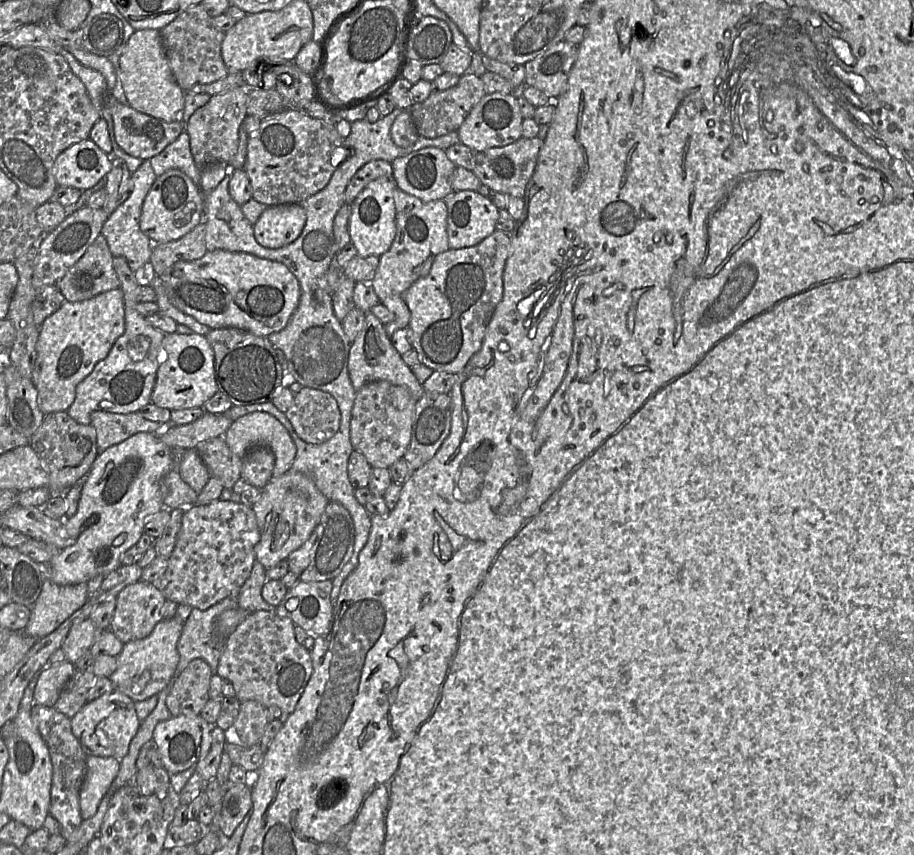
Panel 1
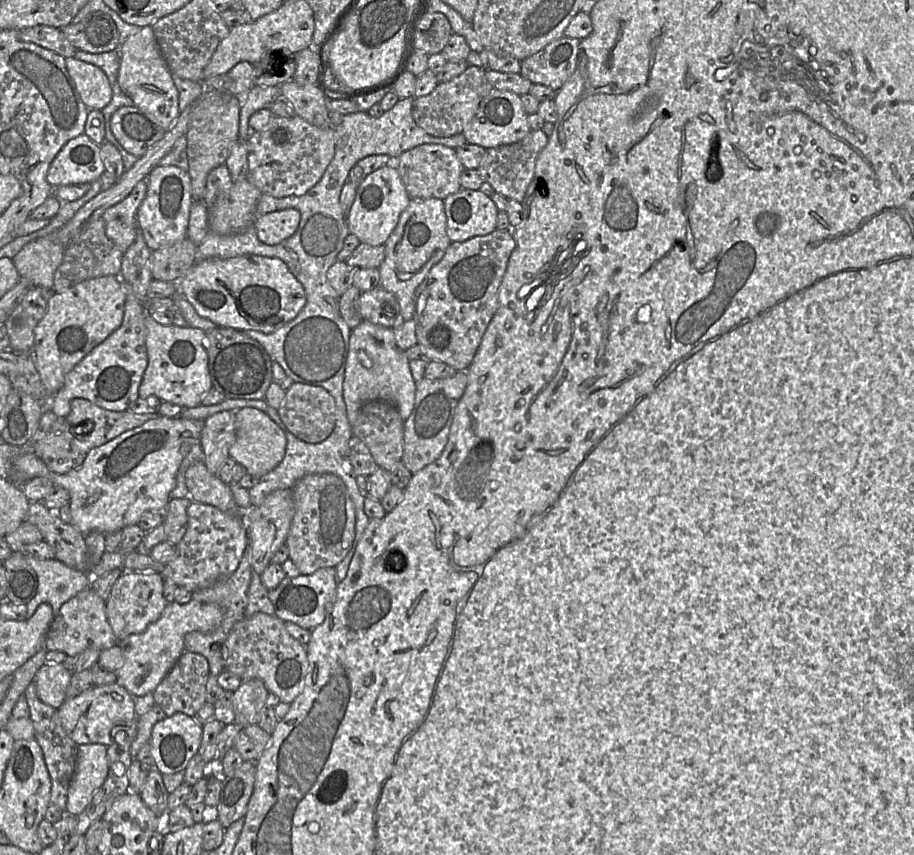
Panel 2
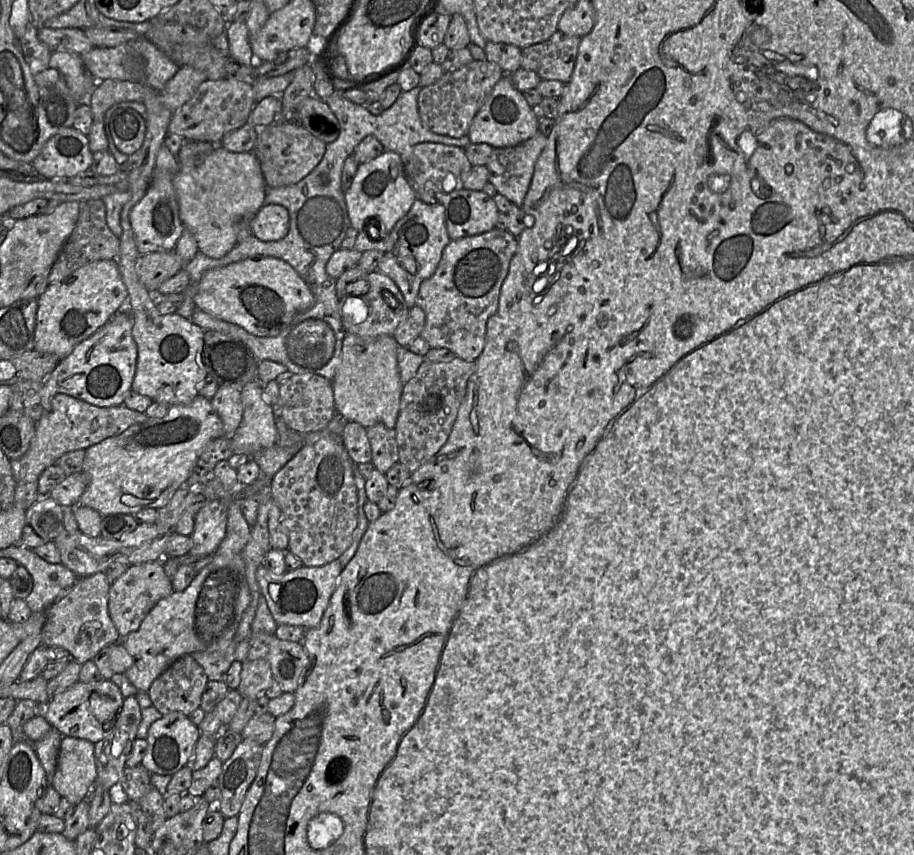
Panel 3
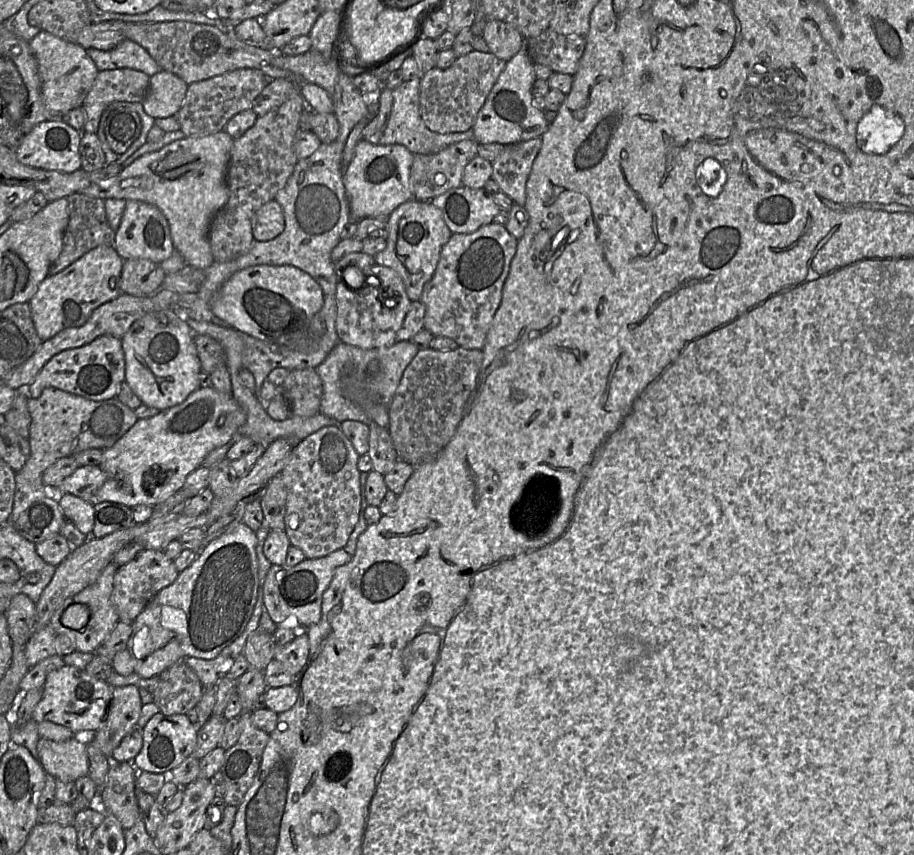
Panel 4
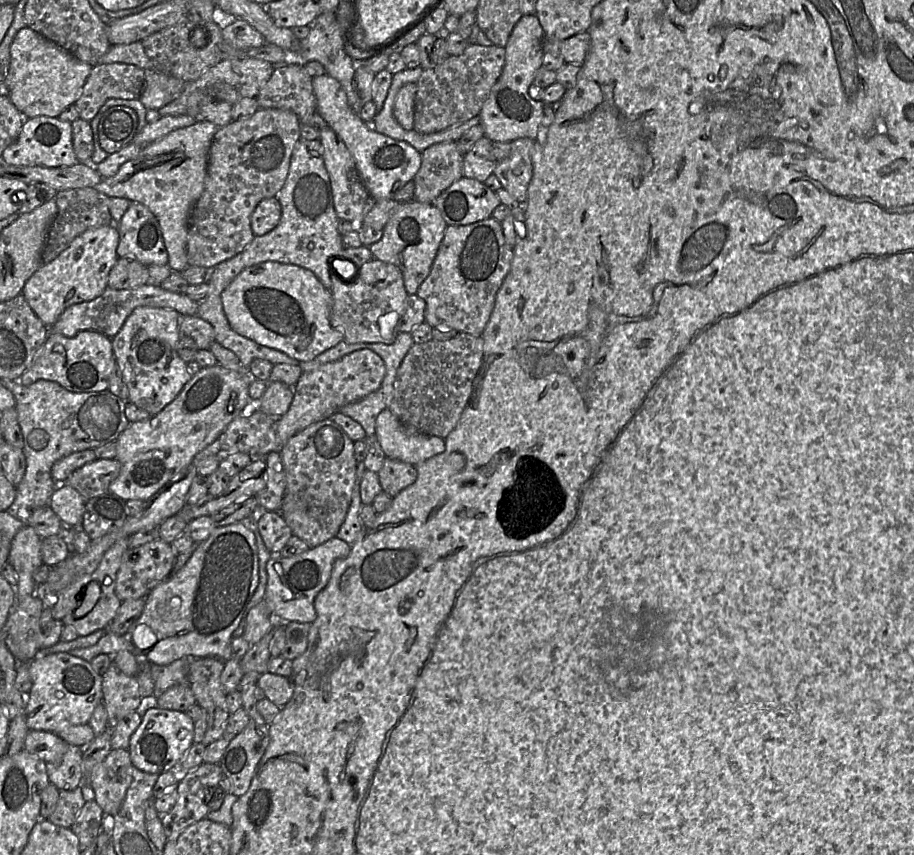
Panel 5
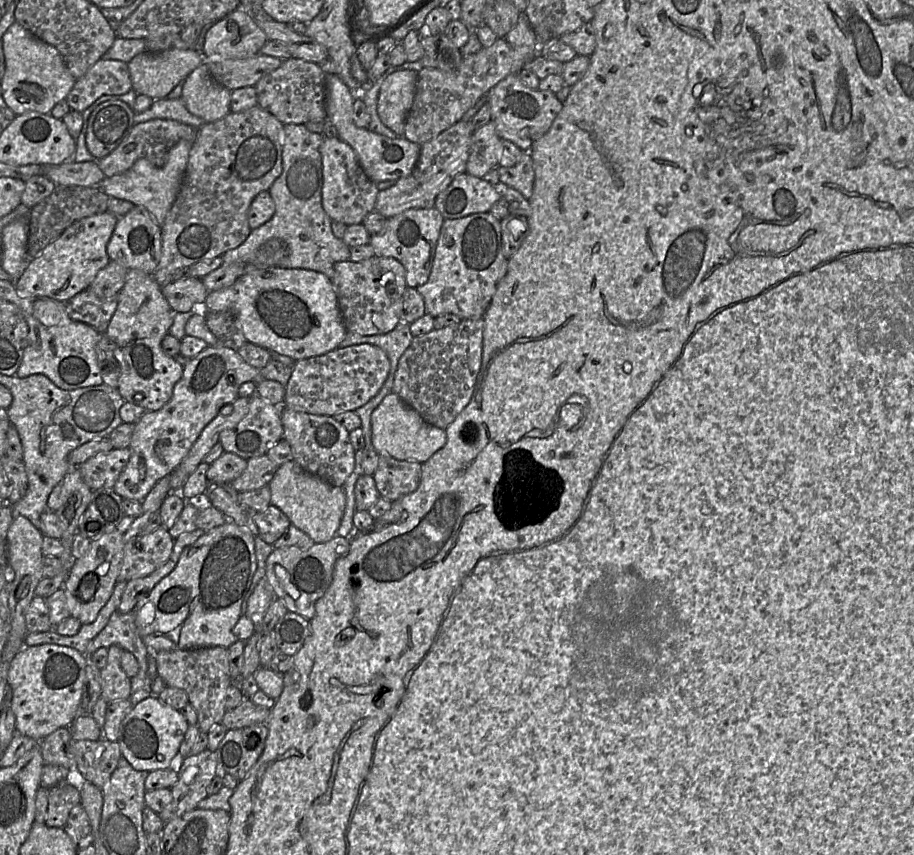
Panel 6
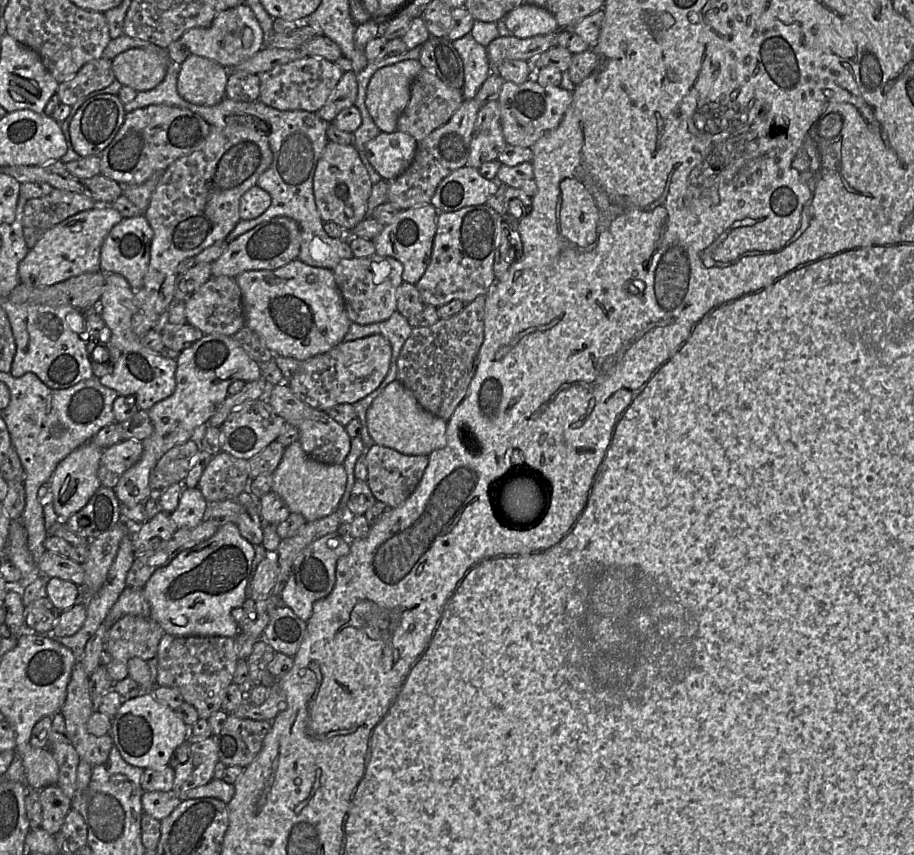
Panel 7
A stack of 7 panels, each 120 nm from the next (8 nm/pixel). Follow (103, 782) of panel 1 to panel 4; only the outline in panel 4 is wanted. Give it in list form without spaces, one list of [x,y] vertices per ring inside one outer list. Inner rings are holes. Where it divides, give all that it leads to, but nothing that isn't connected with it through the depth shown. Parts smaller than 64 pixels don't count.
[[[83,735],[58,742],[40,738],[37,744],[39,761],[46,773],[55,779],[76,782],[77,779],[89,775],[89,759],[87,745]]]

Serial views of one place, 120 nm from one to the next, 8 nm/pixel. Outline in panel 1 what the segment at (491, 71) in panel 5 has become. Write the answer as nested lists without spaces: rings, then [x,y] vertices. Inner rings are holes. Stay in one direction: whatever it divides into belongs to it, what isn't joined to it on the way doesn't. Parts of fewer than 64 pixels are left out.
[[[470,71],[462,75],[455,86],[443,91],[433,91],[424,102],[414,103],[409,109],[418,135],[425,138],[438,138],[457,131],[471,109],[486,94],[481,77]]]

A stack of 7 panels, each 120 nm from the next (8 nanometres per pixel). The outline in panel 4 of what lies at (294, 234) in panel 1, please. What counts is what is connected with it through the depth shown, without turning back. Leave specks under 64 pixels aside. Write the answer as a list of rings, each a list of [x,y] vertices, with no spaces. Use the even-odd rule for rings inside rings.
[[[272,200],[265,203],[256,213],[253,237],[256,241],[269,241],[285,229],[285,217],[281,205]]]

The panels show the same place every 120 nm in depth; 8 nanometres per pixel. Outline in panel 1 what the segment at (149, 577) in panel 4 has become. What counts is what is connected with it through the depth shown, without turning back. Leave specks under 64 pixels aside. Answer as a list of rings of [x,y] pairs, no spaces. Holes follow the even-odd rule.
[[[137,581],[116,597],[110,630],[123,643],[147,637],[162,621],[166,601],[156,585]]]

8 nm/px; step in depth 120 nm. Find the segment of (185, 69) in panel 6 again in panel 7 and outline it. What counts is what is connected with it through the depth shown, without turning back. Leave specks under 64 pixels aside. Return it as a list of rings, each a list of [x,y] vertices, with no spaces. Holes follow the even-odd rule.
[[[134,48],[112,59],[112,70],[118,82],[141,92],[151,90],[163,81],[169,63],[167,49],[153,52]]]

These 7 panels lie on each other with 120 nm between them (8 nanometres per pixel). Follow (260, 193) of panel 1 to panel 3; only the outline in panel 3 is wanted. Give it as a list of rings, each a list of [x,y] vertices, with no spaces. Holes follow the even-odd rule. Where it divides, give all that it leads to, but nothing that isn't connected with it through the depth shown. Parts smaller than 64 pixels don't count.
[[[274,122],[265,127],[255,127],[257,139],[252,152],[260,162],[261,172],[268,188],[297,184],[322,160],[327,144],[312,135],[301,124]]]

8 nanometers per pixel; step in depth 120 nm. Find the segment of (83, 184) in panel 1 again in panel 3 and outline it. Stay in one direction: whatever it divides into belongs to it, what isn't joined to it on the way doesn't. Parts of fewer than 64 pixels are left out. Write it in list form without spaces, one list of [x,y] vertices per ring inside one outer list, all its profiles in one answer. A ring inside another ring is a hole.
[[[68,127],[53,135],[31,164],[45,179],[68,180],[89,171],[92,163],[88,136]]]

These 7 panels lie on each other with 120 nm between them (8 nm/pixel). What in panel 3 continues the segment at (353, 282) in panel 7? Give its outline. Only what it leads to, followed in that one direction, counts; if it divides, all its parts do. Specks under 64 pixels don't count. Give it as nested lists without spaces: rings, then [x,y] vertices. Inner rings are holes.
[[[380,271],[367,273],[366,280],[354,283],[359,283],[356,289],[354,287],[354,291],[339,299],[339,313],[346,333],[353,333],[363,338],[394,336],[395,330],[405,321],[409,313],[409,308],[397,284]]]

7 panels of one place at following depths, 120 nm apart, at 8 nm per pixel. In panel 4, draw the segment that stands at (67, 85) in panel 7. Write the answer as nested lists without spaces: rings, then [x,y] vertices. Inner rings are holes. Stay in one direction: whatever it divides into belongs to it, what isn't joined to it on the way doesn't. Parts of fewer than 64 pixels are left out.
[[[131,68],[99,71],[81,106],[86,114],[82,131],[96,134],[100,117],[111,103],[142,102],[149,81],[147,74]]]

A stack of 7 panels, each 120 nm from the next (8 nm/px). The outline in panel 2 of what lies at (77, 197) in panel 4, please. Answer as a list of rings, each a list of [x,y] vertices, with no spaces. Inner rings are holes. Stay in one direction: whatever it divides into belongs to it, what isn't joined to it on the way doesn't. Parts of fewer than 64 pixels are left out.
[[[103,218],[89,223],[64,249],[63,260],[53,274],[53,292],[61,293],[86,280],[119,276],[123,252],[106,236]]]

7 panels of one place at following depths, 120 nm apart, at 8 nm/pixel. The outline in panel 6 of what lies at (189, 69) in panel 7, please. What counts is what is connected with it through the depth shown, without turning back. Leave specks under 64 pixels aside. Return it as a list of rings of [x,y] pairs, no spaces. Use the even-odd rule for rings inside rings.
[[[207,63],[195,68],[182,82],[181,100],[193,115],[206,123],[230,113],[231,91],[211,76]]]

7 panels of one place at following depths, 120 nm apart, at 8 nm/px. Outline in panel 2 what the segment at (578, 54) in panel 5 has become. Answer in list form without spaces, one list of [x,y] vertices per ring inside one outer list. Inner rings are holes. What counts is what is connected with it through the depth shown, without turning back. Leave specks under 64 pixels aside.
[[[563,36],[552,41],[537,53],[521,61],[520,74],[534,84],[542,84],[558,91],[576,69],[580,40]]]

